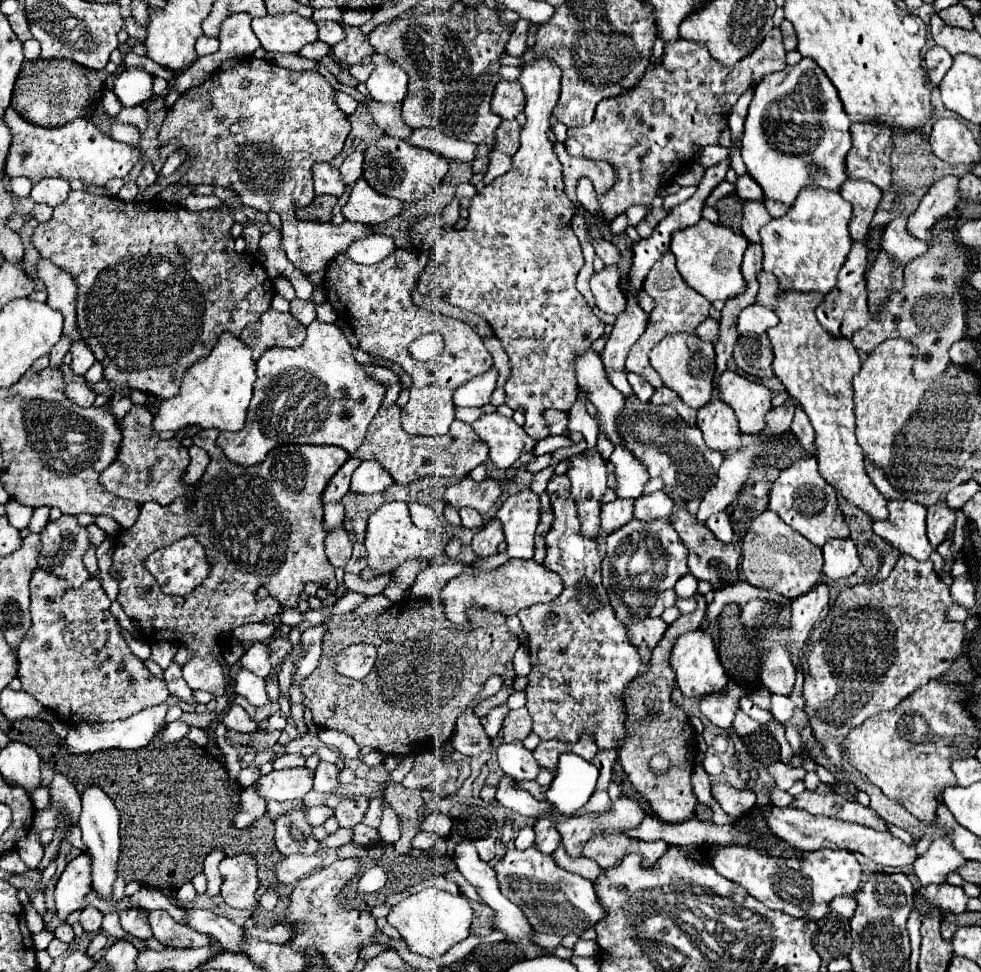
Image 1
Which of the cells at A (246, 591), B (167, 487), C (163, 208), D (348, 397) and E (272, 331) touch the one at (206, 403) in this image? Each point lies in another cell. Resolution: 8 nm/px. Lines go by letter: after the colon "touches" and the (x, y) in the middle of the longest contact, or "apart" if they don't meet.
A: touches (211, 428)
B: touches (152, 424)
C: touches (198, 361)
D: touches (248, 406)
E: touches (249, 349)

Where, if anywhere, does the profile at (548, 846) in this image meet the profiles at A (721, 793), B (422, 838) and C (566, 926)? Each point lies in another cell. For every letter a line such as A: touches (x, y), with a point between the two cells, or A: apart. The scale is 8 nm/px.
A: apart
B: apart
C: touches (541, 851)

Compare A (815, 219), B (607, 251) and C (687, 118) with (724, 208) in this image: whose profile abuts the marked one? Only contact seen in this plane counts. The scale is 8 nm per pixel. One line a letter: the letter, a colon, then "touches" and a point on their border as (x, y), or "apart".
A: apart
B: apart
C: apart

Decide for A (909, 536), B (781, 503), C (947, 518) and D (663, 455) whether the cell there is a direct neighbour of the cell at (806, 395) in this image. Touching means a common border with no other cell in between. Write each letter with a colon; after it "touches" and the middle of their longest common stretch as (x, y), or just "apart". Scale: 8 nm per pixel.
A: touches (887, 512)
B: touches (822, 476)
C: apart
D: apart

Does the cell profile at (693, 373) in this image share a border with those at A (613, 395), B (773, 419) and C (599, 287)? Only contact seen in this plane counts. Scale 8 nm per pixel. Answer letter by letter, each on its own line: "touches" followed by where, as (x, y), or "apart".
A: apart
B: apart
C: apart

